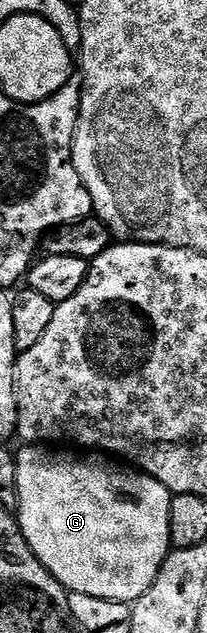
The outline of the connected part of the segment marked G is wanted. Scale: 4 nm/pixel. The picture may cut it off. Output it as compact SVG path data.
M26 445L17 452L18 460L18 510L16 518L32 553L36 553L38 560L46 566L48 573L56 577L56 581L61 587L65 587L67 592L88 593L88 597L104 597L105 599L115 599L121 603L133 604L156 581L156 573L160 573L162 562L166 560L172 548L170 545L170 526L168 525L168 513L170 512L170 500L172 492L160 481L153 479L151 475L145 475L137 469L127 469L117 462L106 457L94 457L89 459L89 454L74 453L78 455L65 455L65 450L51 449L46 445Z

